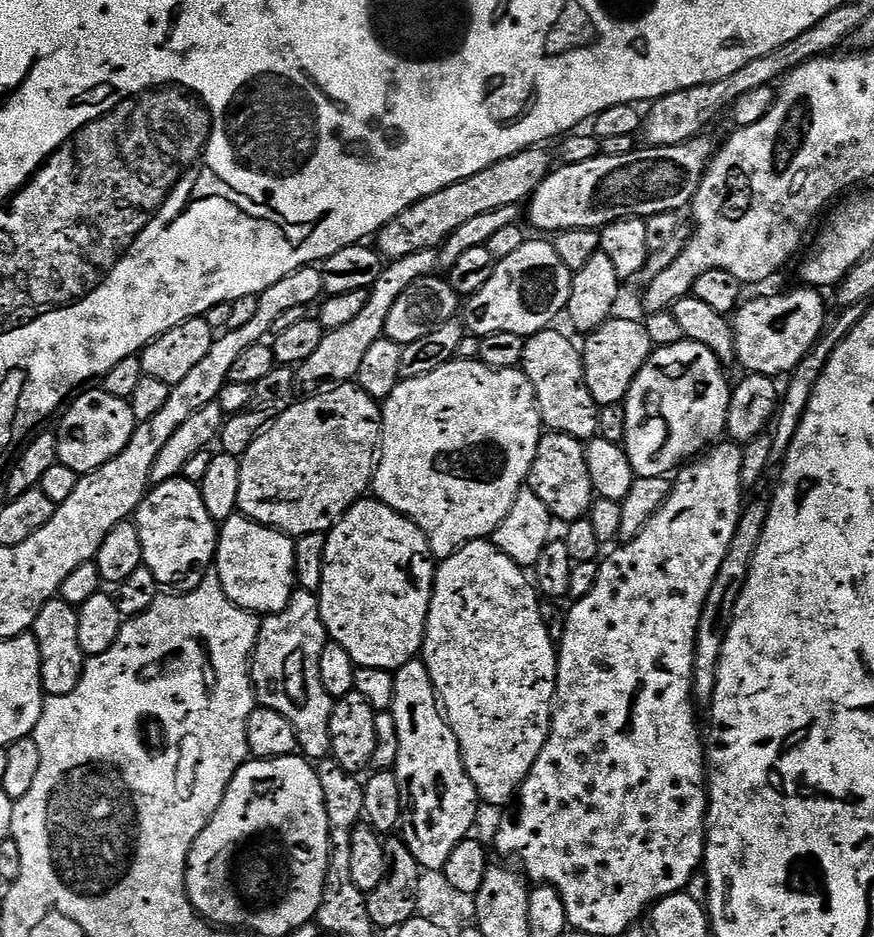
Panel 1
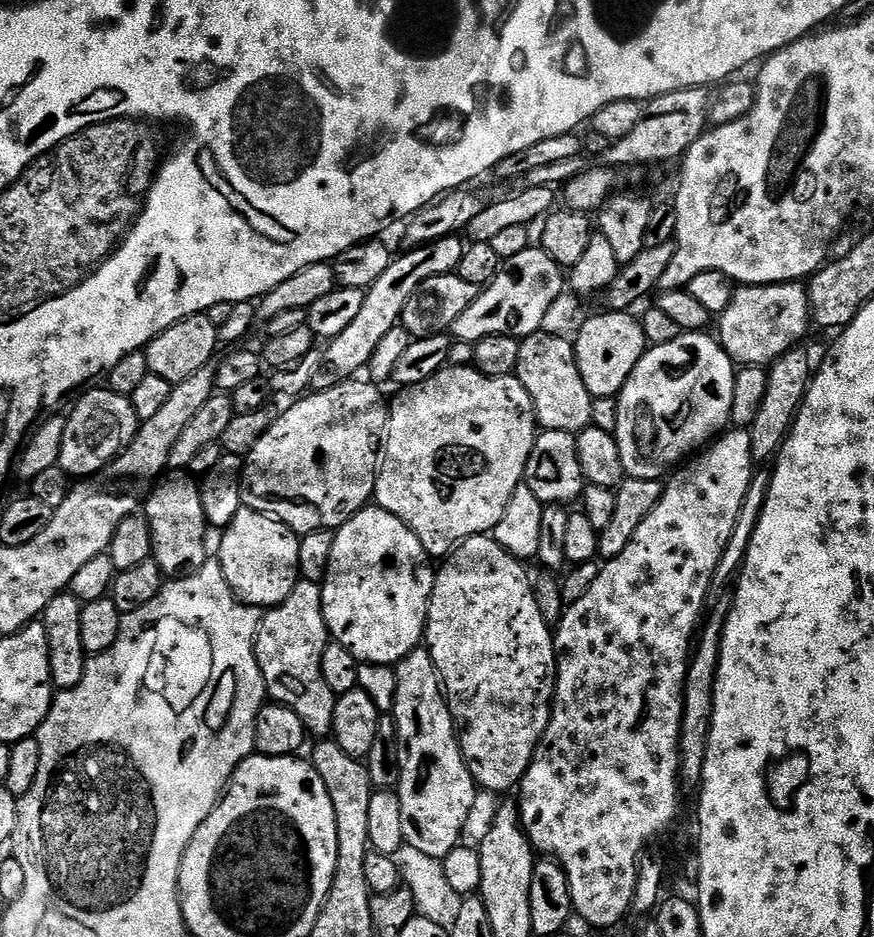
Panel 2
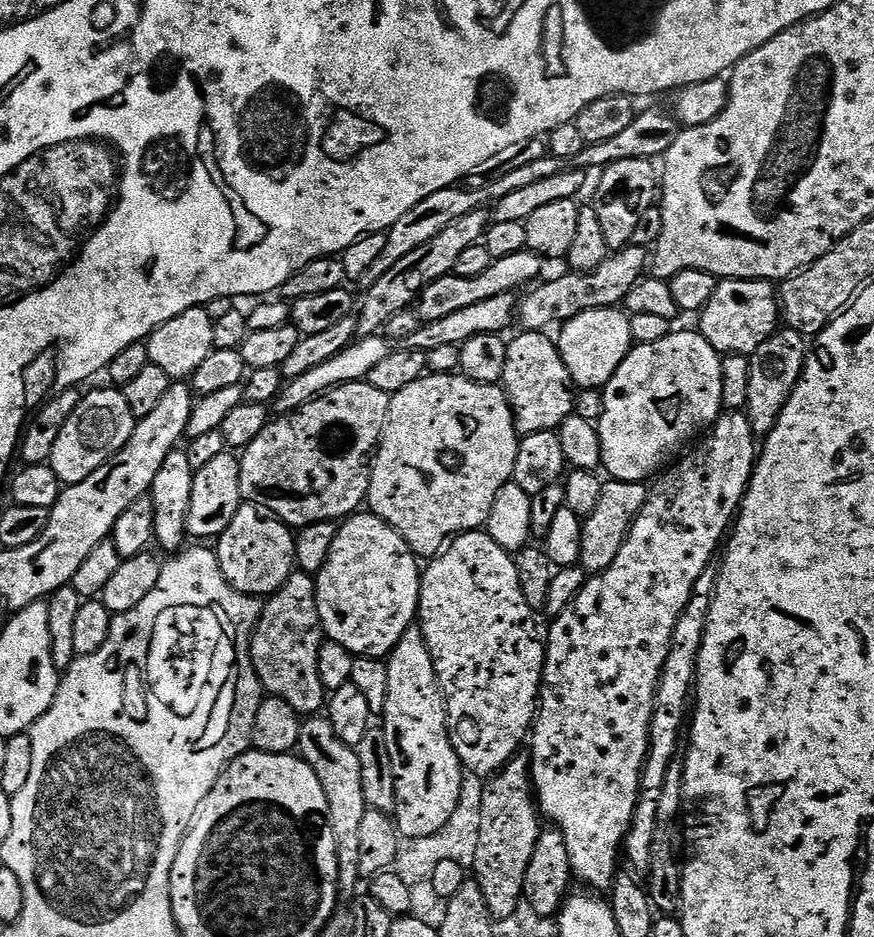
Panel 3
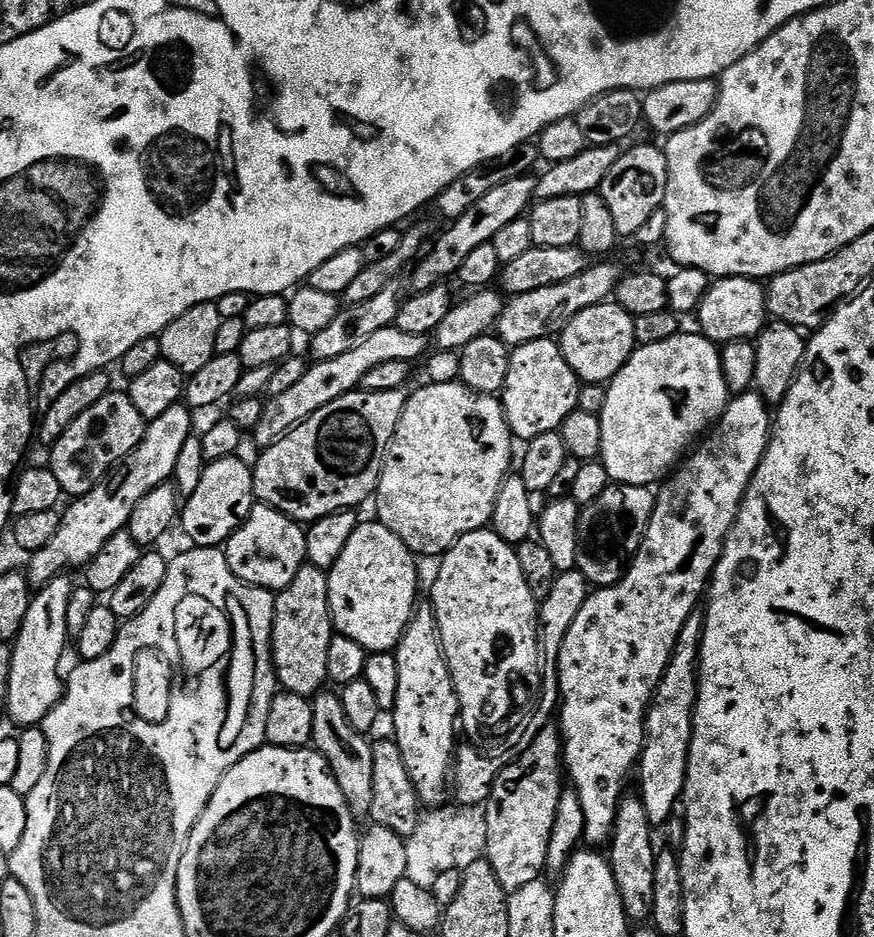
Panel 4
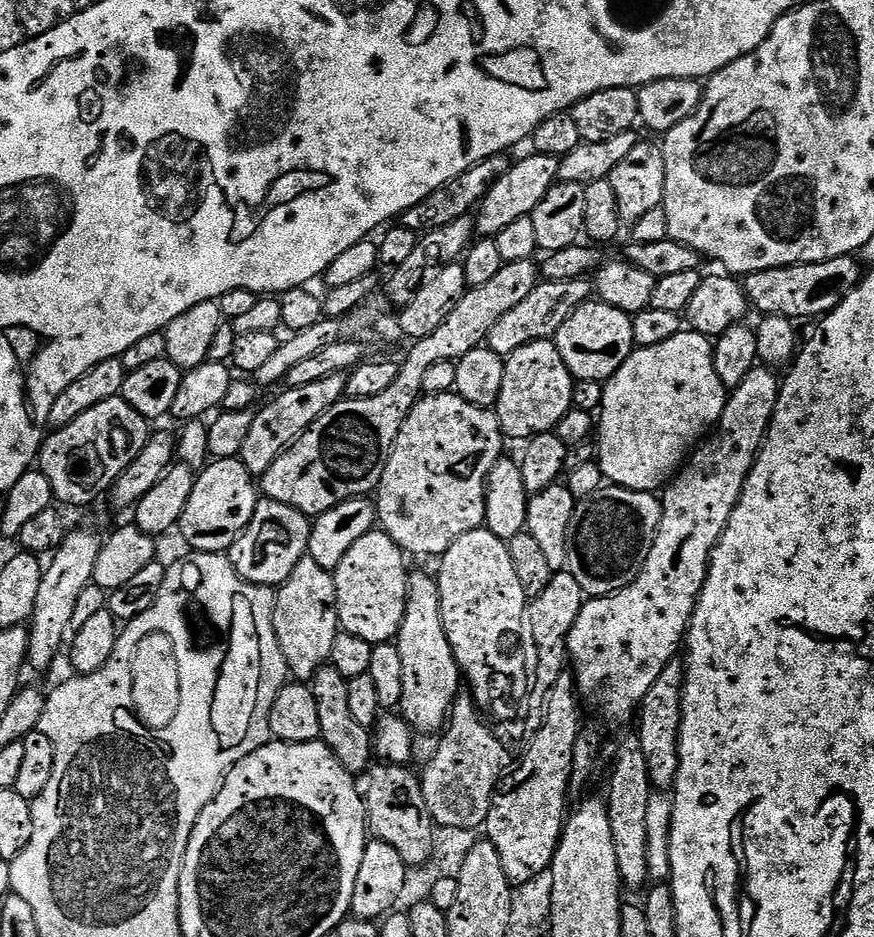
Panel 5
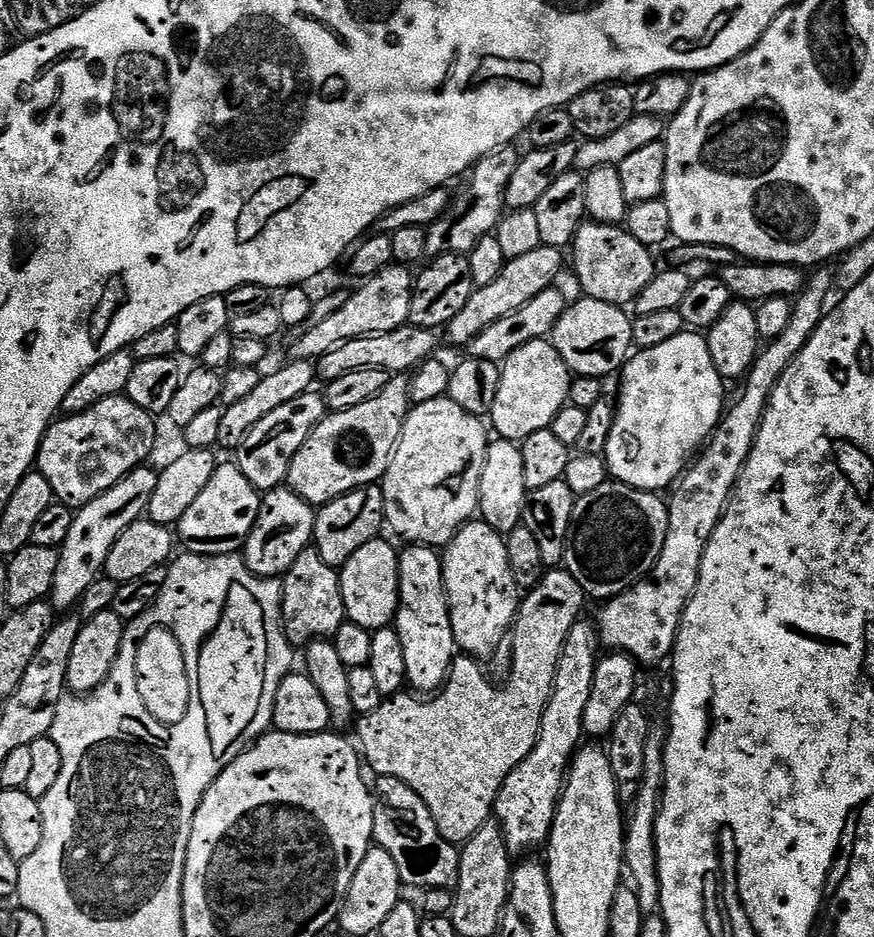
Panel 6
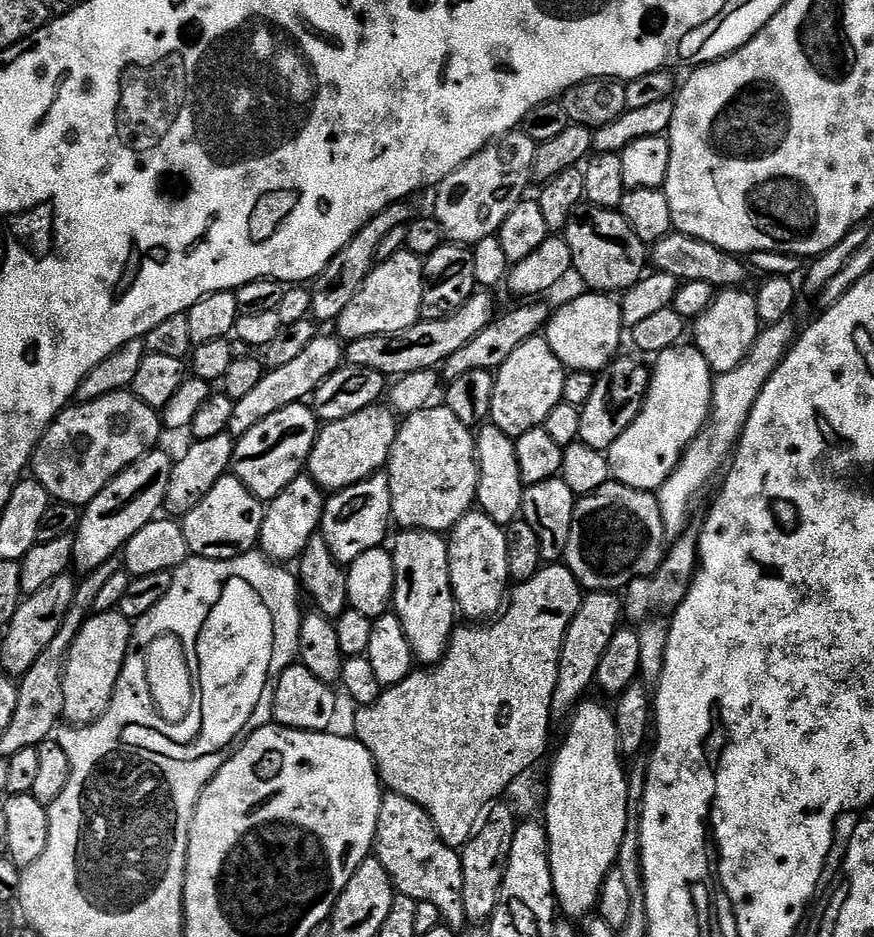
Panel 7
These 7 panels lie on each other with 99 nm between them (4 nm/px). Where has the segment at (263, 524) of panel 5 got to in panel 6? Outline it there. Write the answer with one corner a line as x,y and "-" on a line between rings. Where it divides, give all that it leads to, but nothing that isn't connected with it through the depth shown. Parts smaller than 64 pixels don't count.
281,486
275,488
272,492
263,493
260,513
254,522
254,530
250,530
248,540
244,543
242,549
242,559
249,570
255,576
265,578
283,577
284,573
290,570
290,566
294,566
298,554
302,554
302,550
306,550
313,543
316,535
316,514
317,509
313,505
307,504
297,492
293,492
287,486

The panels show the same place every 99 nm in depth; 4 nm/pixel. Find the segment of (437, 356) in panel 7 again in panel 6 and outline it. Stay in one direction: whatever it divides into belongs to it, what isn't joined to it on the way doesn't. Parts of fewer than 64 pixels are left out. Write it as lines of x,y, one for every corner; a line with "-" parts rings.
407,323
403,328
390,330
386,334
354,338
350,342
338,345
315,361
316,375
321,381
327,382
334,378
342,378
342,374
350,374
350,370
363,368
381,368
389,374
408,374
435,353
432,351
436,348
436,336
437,333
431,328
416,328
413,324

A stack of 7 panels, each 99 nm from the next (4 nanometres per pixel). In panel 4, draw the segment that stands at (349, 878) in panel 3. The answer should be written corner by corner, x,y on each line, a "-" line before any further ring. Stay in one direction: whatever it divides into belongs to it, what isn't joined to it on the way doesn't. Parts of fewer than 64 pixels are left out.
321,690
312,700
314,710
314,730
312,731
312,744
315,751
323,754
328,760
332,776
342,786
346,794
346,802
350,806
352,815
357,818
367,817
372,811
374,802
374,754
372,744
365,733
354,730
350,726
350,718
346,716
346,706
340,701
339,695
334,691

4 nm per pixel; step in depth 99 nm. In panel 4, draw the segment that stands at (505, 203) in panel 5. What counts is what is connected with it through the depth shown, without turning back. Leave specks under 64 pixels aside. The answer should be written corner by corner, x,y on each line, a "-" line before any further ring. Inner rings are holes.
532,174
516,177
513,180
496,185
484,198
479,198
474,206
456,220
447,225
449,227
436,240
432,249
427,249
423,257
424,264
428,268
436,268
435,279
440,282
447,281
447,276
455,277
460,271
462,262
475,248
483,244
491,244
492,239
498,234
498,230
508,225
509,222
521,219
529,211
530,205
536,200
537,177
-
529,203
529,204
528,204
-
525,211
525,212
524,212

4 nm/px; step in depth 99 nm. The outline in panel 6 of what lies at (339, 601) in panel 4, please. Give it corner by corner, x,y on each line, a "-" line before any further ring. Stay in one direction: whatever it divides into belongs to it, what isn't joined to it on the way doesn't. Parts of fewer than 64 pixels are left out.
384,538
366,542
362,550
354,550
354,554
350,554
344,567
339,569
339,573
344,615
351,623
375,630
387,628
395,621
396,611
400,605
399,565
397,549
392,549

